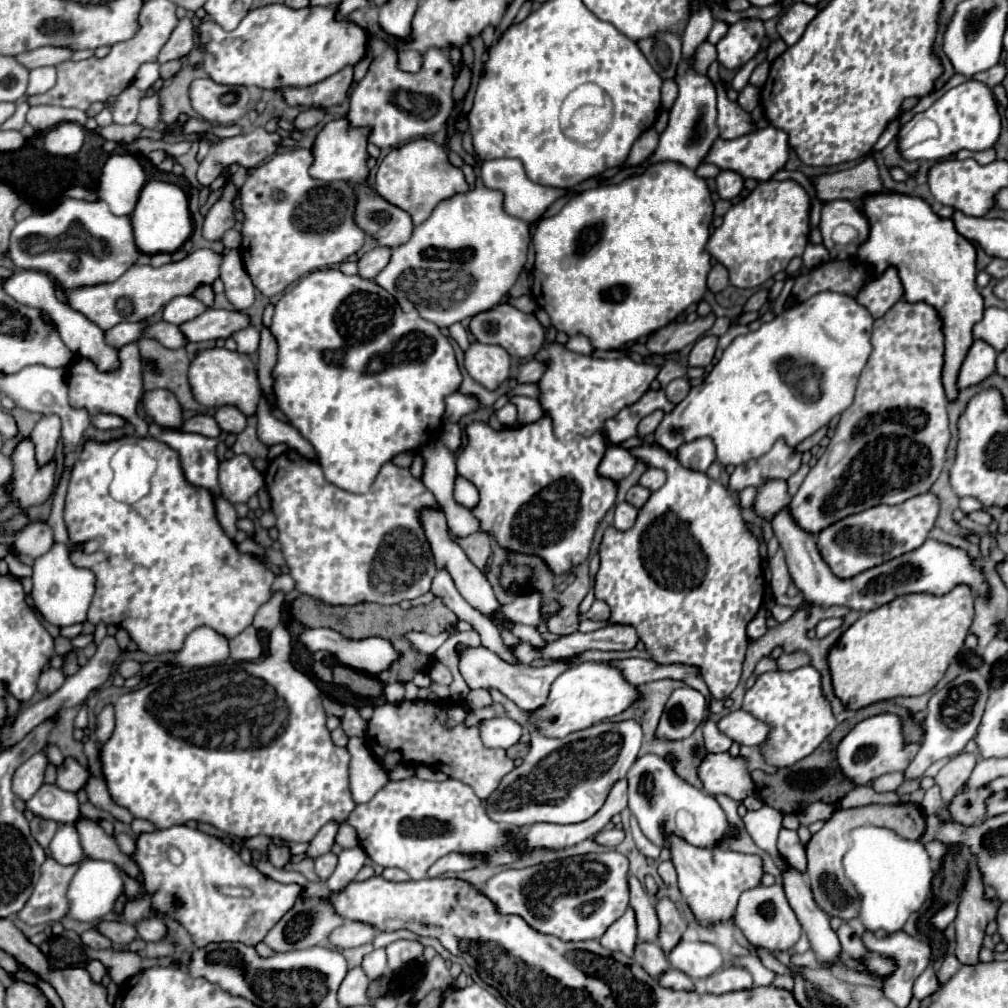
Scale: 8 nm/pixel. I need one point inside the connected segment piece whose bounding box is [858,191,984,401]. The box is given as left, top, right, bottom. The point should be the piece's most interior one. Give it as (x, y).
(937, 265)

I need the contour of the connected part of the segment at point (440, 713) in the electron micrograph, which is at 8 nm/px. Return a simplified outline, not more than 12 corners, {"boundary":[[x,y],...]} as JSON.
{"boundary":[[384,703],[376,761],[422,763],[486,799],[514,769],[478,725],[446,729],[448,703]]}

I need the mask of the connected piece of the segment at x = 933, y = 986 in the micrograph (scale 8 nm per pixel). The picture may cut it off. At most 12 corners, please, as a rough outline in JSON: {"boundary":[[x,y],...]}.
{"boundary":[[928,969],[914,983],[914,997],[924,1001],[940,989],[934,969]]}

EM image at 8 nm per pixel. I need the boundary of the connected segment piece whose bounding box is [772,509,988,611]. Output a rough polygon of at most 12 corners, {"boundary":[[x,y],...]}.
{"boundary":[[788,509],[772,519],[794,585],[822,609],[986,593],[980,559],[928,539],[838,579]]}

